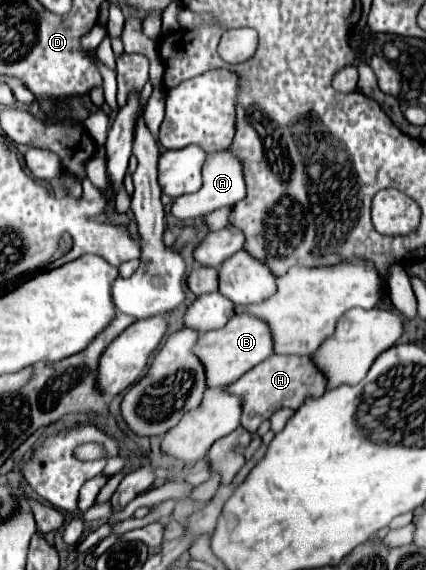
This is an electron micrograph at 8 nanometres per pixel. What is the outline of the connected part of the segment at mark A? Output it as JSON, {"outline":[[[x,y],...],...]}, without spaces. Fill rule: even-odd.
{"outline":[[[218,151],[218,153],[206,157],[206,163],[202,167],[202,187],[196,193],[174,199],[170,213],[178,221],[196,219],[196,217],[204,217],[204,215],[216,211],[220,207],[232,207],[236,201],[240,201],[244,197],[246,197],[246,183],[244,183],[242,163],[228,151]]]}

